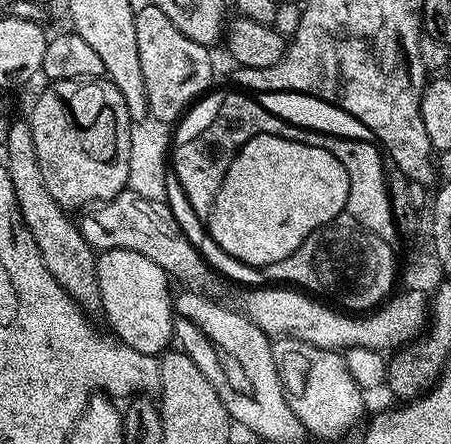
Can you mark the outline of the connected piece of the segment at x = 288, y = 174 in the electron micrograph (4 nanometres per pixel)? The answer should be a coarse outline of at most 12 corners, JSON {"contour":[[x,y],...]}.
{"contour":[[252,137],[207,219],[264,267],[345,213],[331,151]]}

